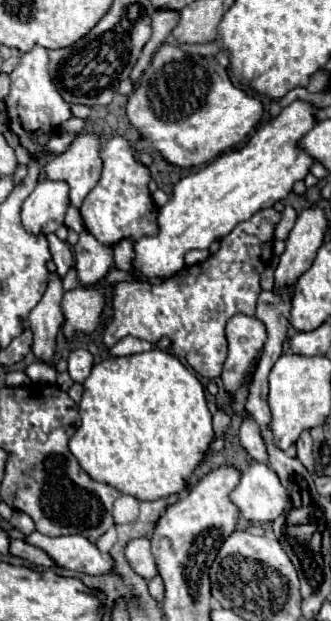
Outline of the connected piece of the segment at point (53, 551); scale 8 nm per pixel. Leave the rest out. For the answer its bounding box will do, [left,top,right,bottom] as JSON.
[26,532,114,576]

